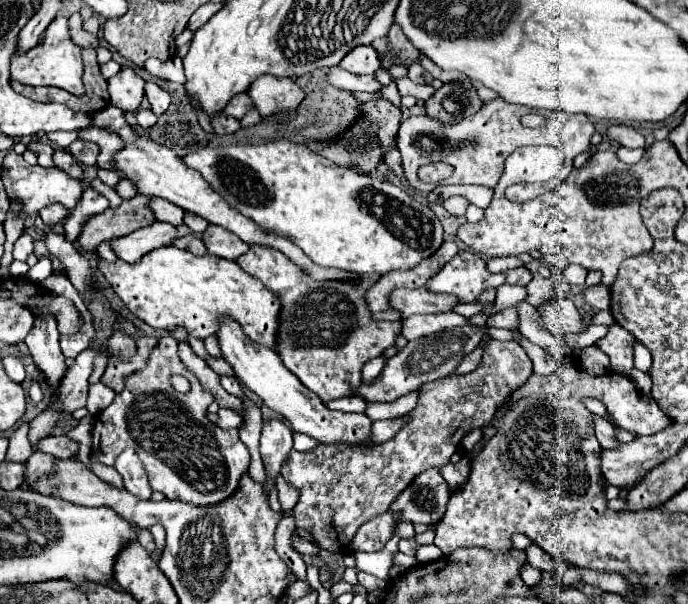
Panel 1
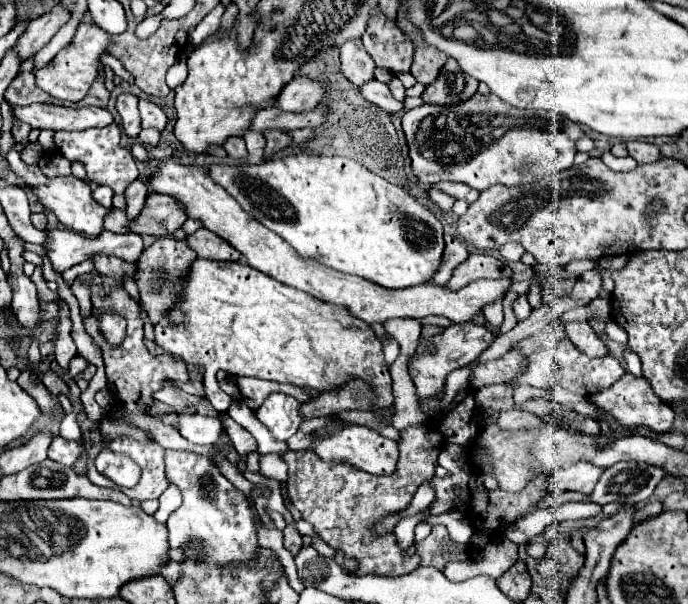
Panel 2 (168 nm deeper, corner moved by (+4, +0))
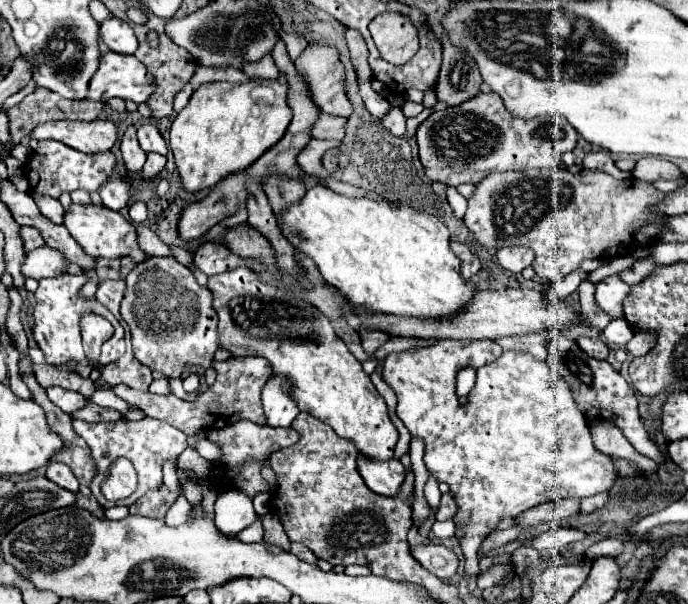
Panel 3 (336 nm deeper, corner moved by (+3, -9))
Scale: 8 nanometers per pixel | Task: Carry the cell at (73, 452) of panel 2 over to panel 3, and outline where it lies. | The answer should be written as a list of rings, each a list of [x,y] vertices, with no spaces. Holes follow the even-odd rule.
[[[58,461],[50,463],[48,469],[46,469],[46,477],[48,477],[52,483],[56,483],[58,487],[66,489],[66,491],[72,491],[72,493],[78,491],[78,485],[80,485],[80,483],[78,483],[78,479],[74,477],[74,473],[70,471],[70,467],[68,467],[66,463],[58,463]]]

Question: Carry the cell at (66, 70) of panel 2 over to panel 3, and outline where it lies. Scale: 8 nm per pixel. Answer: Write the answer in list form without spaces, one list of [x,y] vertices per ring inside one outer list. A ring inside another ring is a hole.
[[[102,55],[102,67],[90,81],[90,101],[106,103],[112,97],[146,103],[154,93],[154,75],[134,55]]]

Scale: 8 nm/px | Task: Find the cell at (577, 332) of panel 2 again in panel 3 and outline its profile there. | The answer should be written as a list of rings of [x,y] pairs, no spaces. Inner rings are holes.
[[[596,335],[578,337],[578,345],[580,345],[590,357],[594,357],[594,359],[606,359],[608,353],[610,353],[608,345],[606,345],[600,337],[596,337]]]

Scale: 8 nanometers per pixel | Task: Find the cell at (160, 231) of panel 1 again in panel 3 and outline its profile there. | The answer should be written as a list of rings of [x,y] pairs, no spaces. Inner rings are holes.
[[[47,245],[34,249],[26,255],[22,265],[22,275],[39,281],[42,278],[54,278],[64,275],[64,267],[69,261],[58,251],[50,249]]]

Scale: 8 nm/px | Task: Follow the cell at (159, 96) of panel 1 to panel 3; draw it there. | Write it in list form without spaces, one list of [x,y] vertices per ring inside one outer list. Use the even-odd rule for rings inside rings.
[[[146,123],[138,129],[138,141],[140,141],[140,147],[146,151],[146,153],[160,153],[160,155],[168,155],[168,145],[166,141],[162,139],[162,135],[158,133],[156,125],[154,123]]]

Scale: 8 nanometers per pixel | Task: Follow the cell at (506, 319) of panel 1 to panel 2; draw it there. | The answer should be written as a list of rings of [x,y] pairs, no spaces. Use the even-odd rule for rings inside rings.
[[[523,294],[523,296],[519,296],[515,302],[513,302],[513,314],[515,314],[515,318],[517,318],[517,322],[521,322],[521,320],[525,320],[529,314],[531,314],[531,304],[527,302],[527,294]]]

